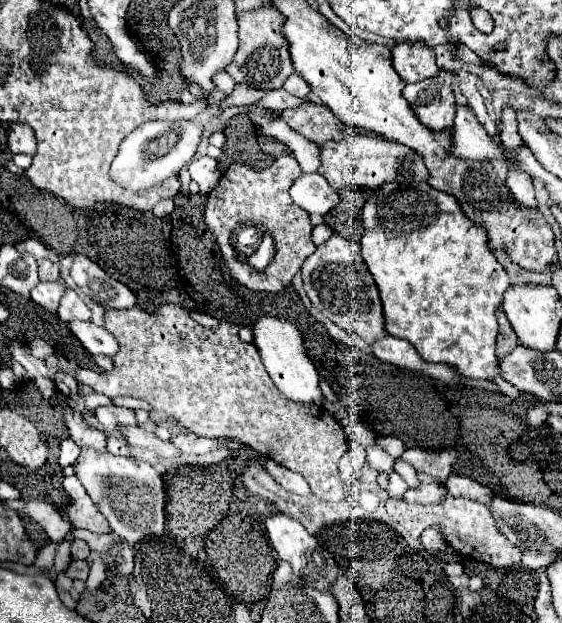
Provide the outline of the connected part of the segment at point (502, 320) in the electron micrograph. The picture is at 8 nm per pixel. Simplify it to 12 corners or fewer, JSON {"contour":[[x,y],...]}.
{"contour":[[500,308],[496,312],[500,324],[496,354],[508,354],[516,348],[512,326]]}

